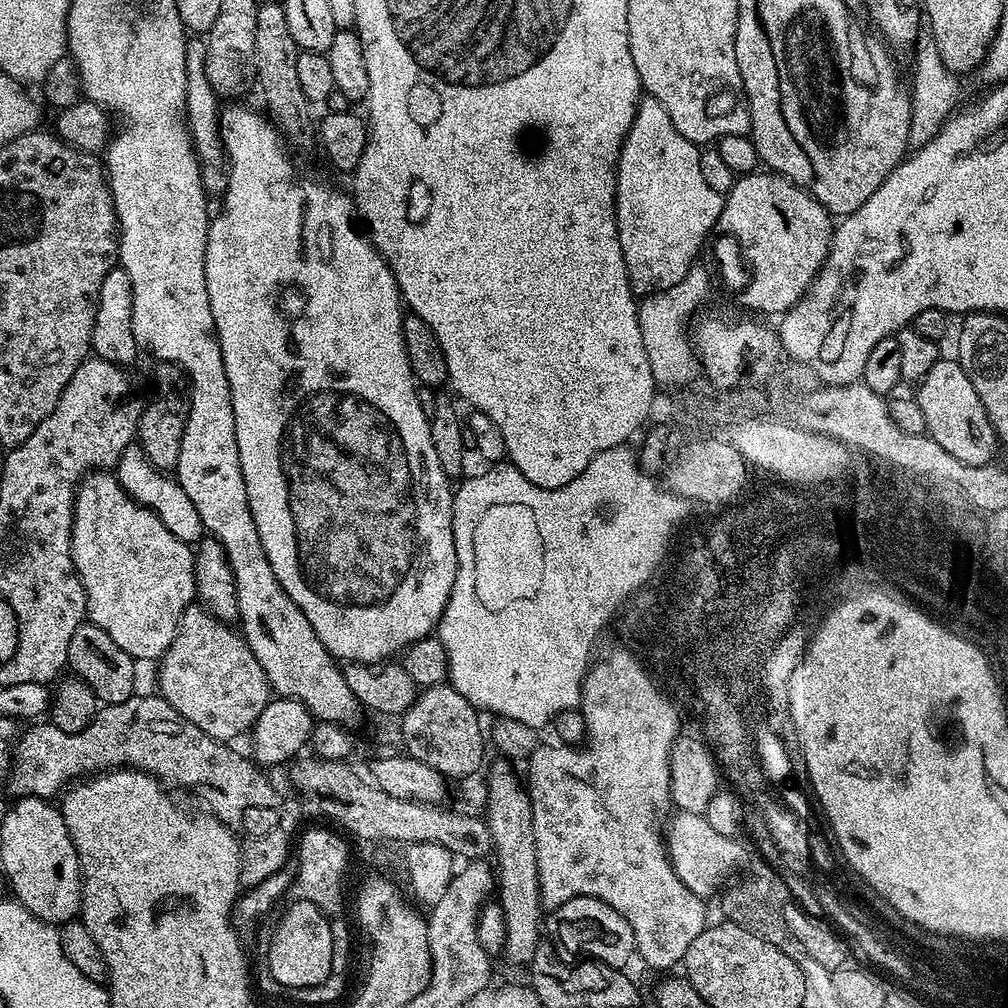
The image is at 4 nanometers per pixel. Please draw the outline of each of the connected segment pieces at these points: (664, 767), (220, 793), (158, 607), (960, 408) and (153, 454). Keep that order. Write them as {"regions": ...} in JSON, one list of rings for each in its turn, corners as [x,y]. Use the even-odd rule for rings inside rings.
{"regions":[[[[614,649],[607,655],[605,660],[597,659],[584,677],[582,711],[586,743],[558,748],[538,746],[526,762],[540,903],[545,909],[555,910],[575,896],[598,898],[606,902],[606,906],[614,906],[614,910],[630,922],[636,952],[650,967],[672,968],[675,964],[677,967],[686,950],[690,950],[690,942],[694,942],[709,923],[708,912],[704,909],[705,897],[692,893],[679,880],[662,835],[668,808],[673,807],[670,754],[682,732],[682,712],[679,707],[676,709],[675,702],[659,688],[661,685],[655,679],[640,671],[640,666],[625,649]]],[[[137,694],[126,702],[105,704],[97,711],[91,722],[78,733],[63,733],[51,722],[40,723],[44,722],[33,723],[29,727],[33,728],[25,736],[23,733],[14,745],[12,767],[6,781],[6,787],[13,792],[13,797],[52,798],[56,791],[59,793],[65,786],[81,778],[102,772],[114,772],[122,768],[134,768],[137,772],[147,772],[149,776],[153,776],[169,789],[185,788],[190,795],[197,796],[208,807],[205,809],[211,815],[233,830],[239,829],[238,826],[243,822],[244,815],[251,808],[272,808],[276,803],[277,805],[281,803],[275,786],[268,781],[268,776],[264,773],[267,771],[257,764],[255,759],[235,752],[231,743],[215,740],[210,738],[210,734],[198,730],[194,722],[182,718],[182,714],[178,714],[178,710],[174,710],[174,706],[170,706],[170,702],[166,702],[159,694],[153,696]]],[[[108,470],[89,473],[80,481],[72,507],[72,561],[88,598],[87,619],[96,624],[137,662],[159,661],[174,642],[180,619],[196,595],[196,557],[148,508],[129,499]]],[[[942,358],[919,381],[914,398],[918,406],[922,406],[922,418],[926,418],[927,435],[932,437],[942,450],[954,454],[958,462],[966,462],[966,466],[982,466],[991,464],[997,459],[998,445],[996,431],[978,398],[978,390],[966,378],[966,370],[962,370],[959,359]]],[[[160,362],[155,365],[156,377],[152,380],[152,397],[147,397],[140,411],[138,443],[146,458],[160,472],[171,473],[178,466],[178,454],[182,450],[182,434],[188,421],[190,392],[186,387],[186,377],[177,365]]]]}

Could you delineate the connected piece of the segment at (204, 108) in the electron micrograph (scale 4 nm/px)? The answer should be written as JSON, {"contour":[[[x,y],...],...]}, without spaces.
{"contour":[[[200,38],[189,39],[186,52],[186,72],[187,72],[187,102],[185,111],[187,114],[189,136],[192,139],[192,147],[196,152],[199,162],[200,181],[203,184],[204,192],[209,199],[221,199],[225,190],[228,189],[229,178],[227,174],[227,157],[224,154],[224,144],[221,142],[219,129],[218,97],[210,86],[209,79],[206,78],[205,56],[207,43]]]}

